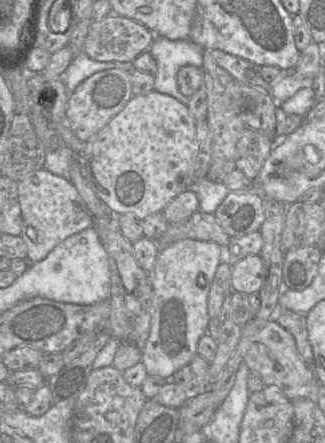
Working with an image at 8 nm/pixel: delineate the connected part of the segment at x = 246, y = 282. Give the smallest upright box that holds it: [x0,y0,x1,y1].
[232,254,267,294]

